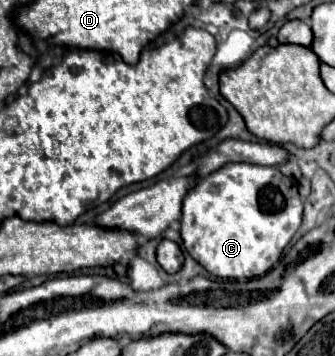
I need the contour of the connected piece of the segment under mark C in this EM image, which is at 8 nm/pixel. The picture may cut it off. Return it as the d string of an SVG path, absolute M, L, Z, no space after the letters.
M229 162L211 172L207 178L197 180L195 186L185 194L181 210L181 240L191 258L217 278L245 280L267 274L267 270L271 270L273 264L281 258L285 246L301 226L303 202L299 198L295 180L283 176L277 166Z

